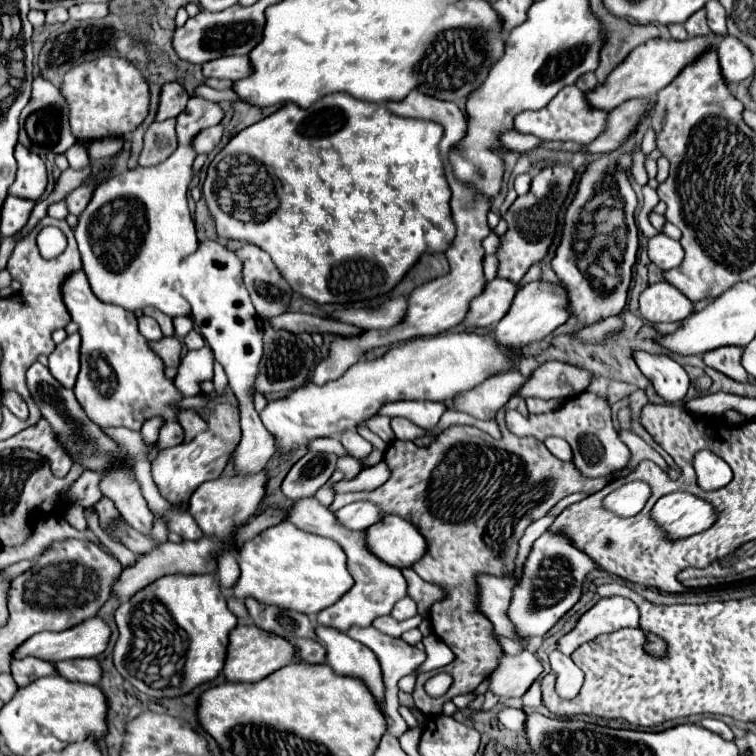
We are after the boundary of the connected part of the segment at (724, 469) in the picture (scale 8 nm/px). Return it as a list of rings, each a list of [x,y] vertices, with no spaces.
[[[701,450],[695,454],[693,460],[697,472],[697,484],[703,490],[715,490],[731,482],[731,468],[719,456],[709,450]]]

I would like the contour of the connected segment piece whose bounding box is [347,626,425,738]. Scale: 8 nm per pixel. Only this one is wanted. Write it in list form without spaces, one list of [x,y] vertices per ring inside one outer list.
[[[369,626],[369,628],[351,628],[351,630],[347,632],[347,636],[351,636],[353,640],[357,640],[357,642],[365,644],[367,648],[371,648],[371,650],[375,652],[375,656],[377,656],[377,660],[379,660],[379,664],[381,664],[381,670],[383,670],[383,680],[385,680],[385,684],[387,684],[387,694],[385,694],[385,712],[392,719],[392,724],[388,728],[388,731],[395,737],[400,738],[408,729],[408,725],[399,713],[399,707],[401,704],[398,697],[400,689],[397,688],[397,682],[399,682],[399,678],[401,678],[401,676],[405,676],[405,674],[415,674],[415,670],[417,670],[417,668],[421,666],[421,662],[425,660],[425,652],[417,650],[415,646],[409,646],[409,644],[407,644],[407,642],[403,642],[403,640],[397,640],[397,638],[385,636],[385,634],[377,632],[377,630],[375,630],[375,628],[371,628],[371,626]]]

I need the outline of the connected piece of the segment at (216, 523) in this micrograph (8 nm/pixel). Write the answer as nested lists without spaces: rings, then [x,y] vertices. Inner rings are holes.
[[[267,470],[257,474],[237,474],[219,476],[211,482],[203,482],[189,498],[189,514],[195,518],[205,536],[219,536],[219,540],[231,540],[241,524],[247,524],[255,514],[259,514],[261,502],[267,494]]]

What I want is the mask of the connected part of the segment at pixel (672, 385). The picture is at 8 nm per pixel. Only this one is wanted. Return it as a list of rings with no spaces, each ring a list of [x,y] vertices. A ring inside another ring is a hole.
[[[635,350],[633,358],[661,398],[667,402],[681,402],[685,398],[691,380],[677,360],[667,354],[649,354],[645,350]]]

